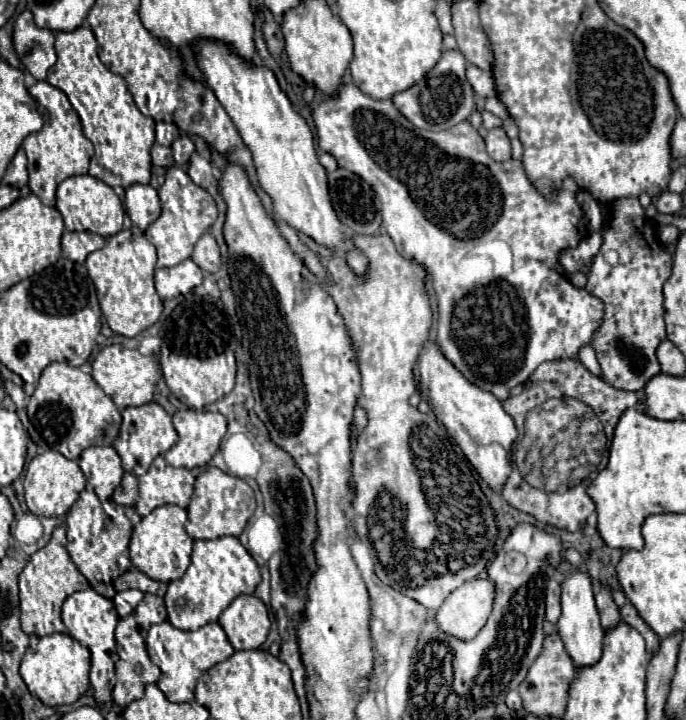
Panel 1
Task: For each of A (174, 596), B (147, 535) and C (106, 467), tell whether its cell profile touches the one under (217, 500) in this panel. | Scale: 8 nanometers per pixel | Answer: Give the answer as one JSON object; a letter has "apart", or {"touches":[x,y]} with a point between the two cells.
{"A":{"touches":[217,537]},"B":{"touches":[185,527]},"C":"apart"}

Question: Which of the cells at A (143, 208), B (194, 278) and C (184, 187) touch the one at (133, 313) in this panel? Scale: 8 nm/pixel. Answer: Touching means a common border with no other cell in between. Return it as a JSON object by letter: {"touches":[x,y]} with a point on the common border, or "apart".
{"A":{"touches":[138,227]},"B":{"touches":[155,287]},"C":{"touches":[153,246]}}

